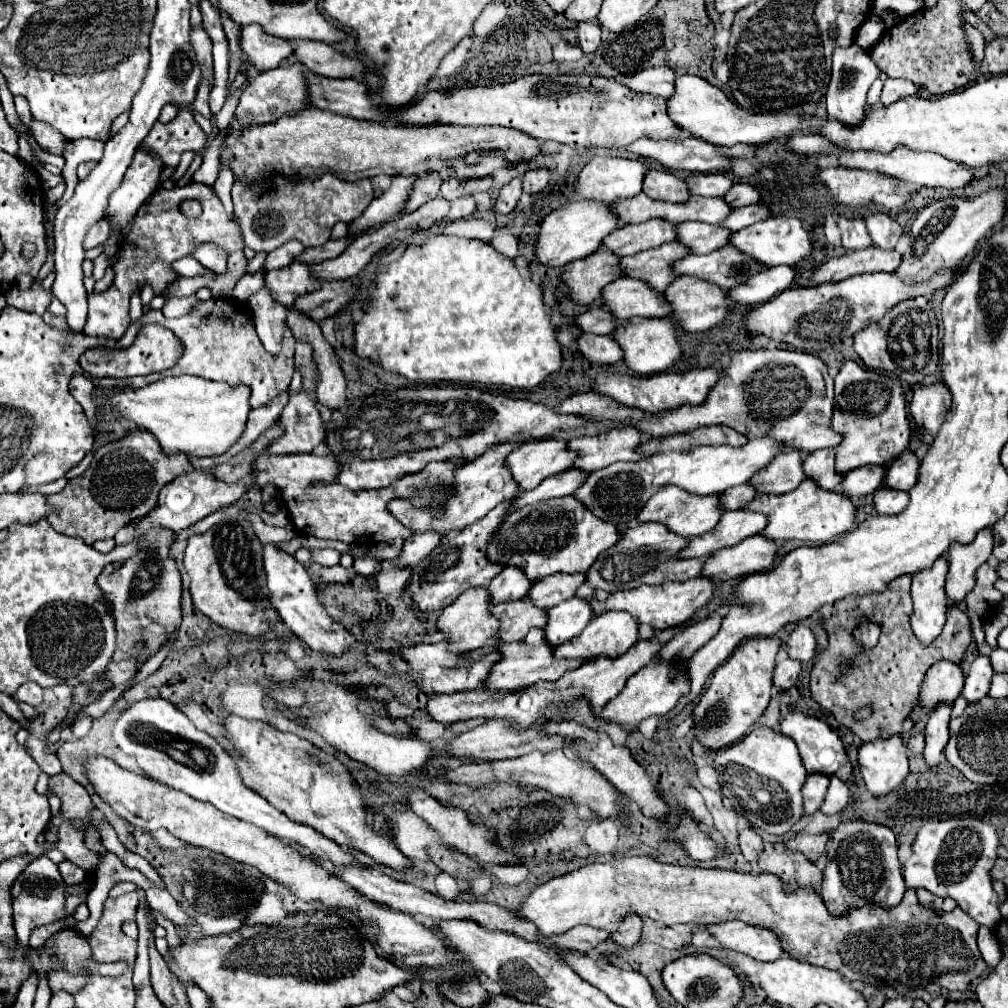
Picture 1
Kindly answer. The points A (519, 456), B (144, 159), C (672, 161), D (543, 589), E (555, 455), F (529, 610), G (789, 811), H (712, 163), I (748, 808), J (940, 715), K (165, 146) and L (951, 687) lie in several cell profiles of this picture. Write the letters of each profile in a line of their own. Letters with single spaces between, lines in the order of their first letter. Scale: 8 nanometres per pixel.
A E
B
C H
D
F
G I
J
K
L

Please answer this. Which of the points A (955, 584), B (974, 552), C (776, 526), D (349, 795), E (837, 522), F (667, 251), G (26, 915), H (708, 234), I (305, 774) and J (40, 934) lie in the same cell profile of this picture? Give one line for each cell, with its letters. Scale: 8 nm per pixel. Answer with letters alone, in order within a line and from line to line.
A B
C E
D I
F
G
H
J

